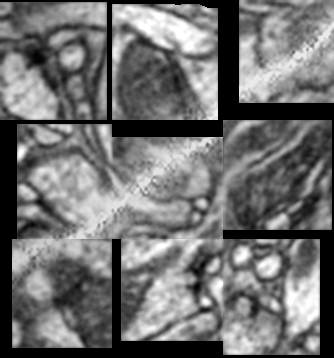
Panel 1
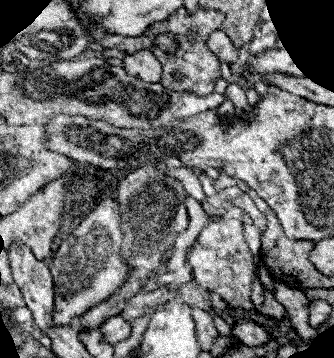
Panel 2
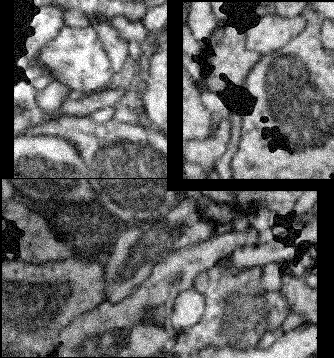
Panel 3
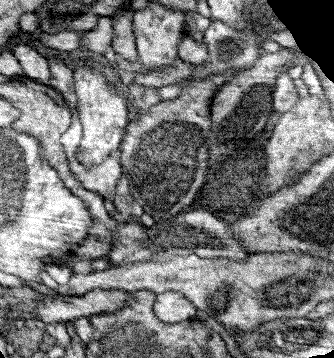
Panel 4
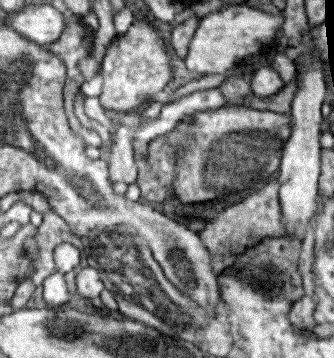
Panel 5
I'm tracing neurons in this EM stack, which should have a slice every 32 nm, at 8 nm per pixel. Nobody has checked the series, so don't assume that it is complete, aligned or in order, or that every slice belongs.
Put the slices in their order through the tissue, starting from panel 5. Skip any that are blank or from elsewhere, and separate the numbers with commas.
5, 1, 2, 3, 4

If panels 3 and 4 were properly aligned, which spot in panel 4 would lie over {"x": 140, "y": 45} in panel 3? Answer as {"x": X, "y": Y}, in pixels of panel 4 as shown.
{"x": 101, "y": 53}

